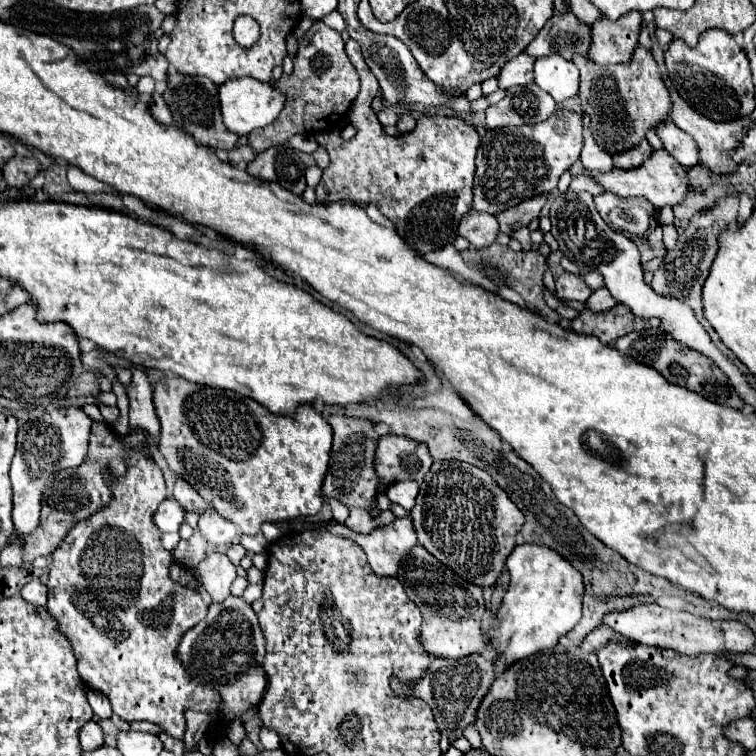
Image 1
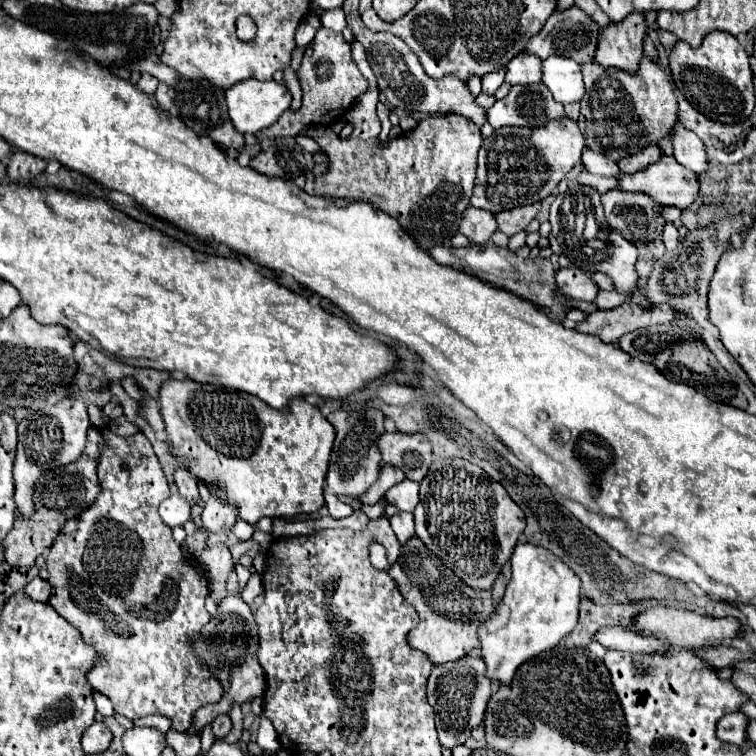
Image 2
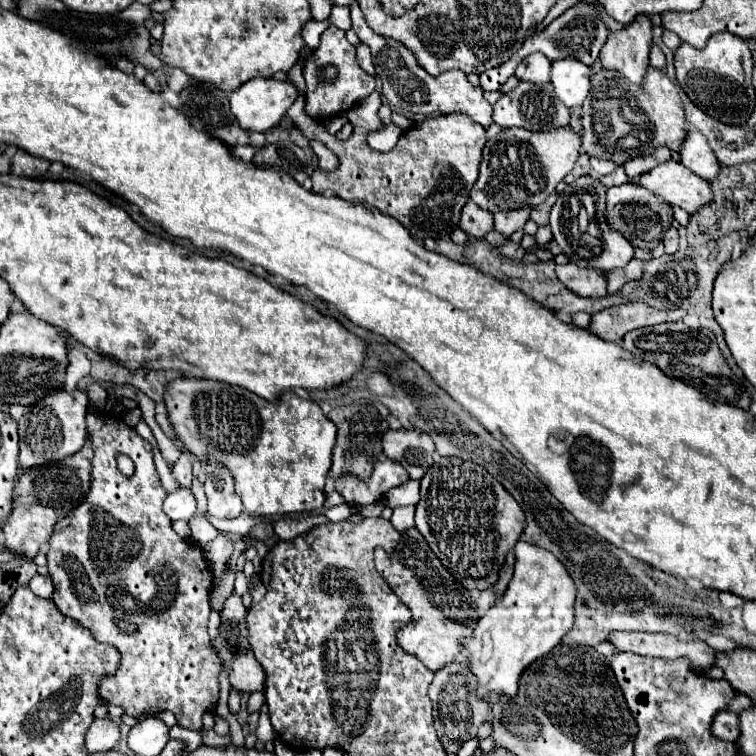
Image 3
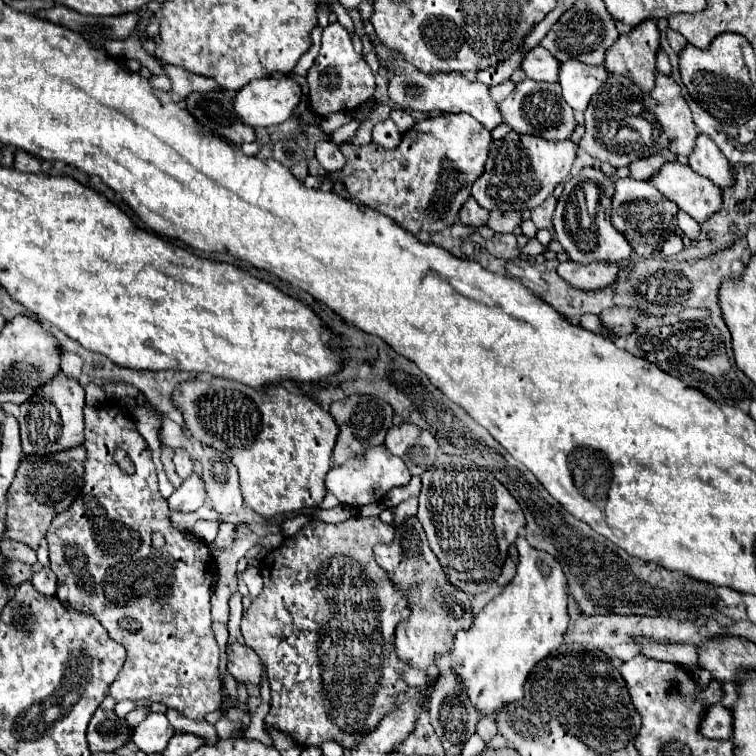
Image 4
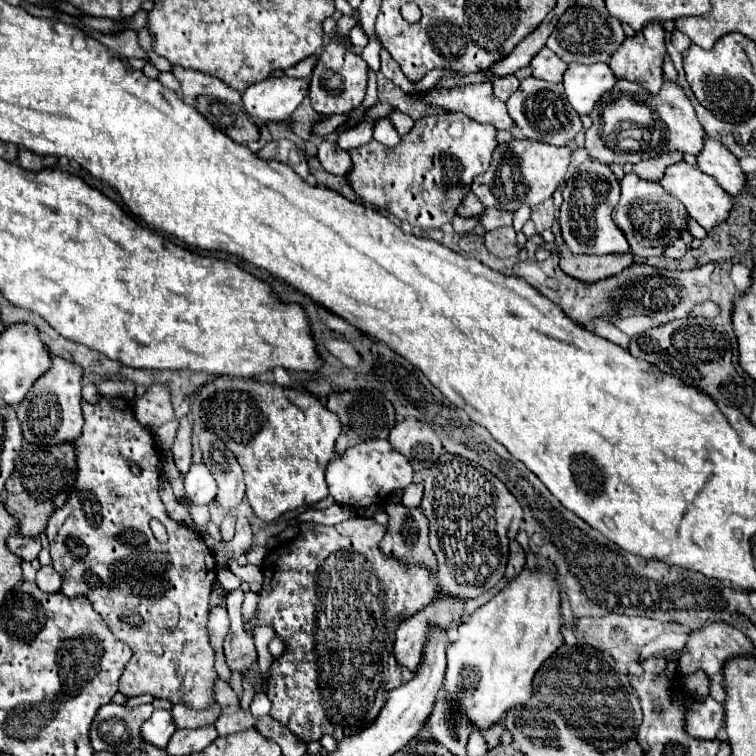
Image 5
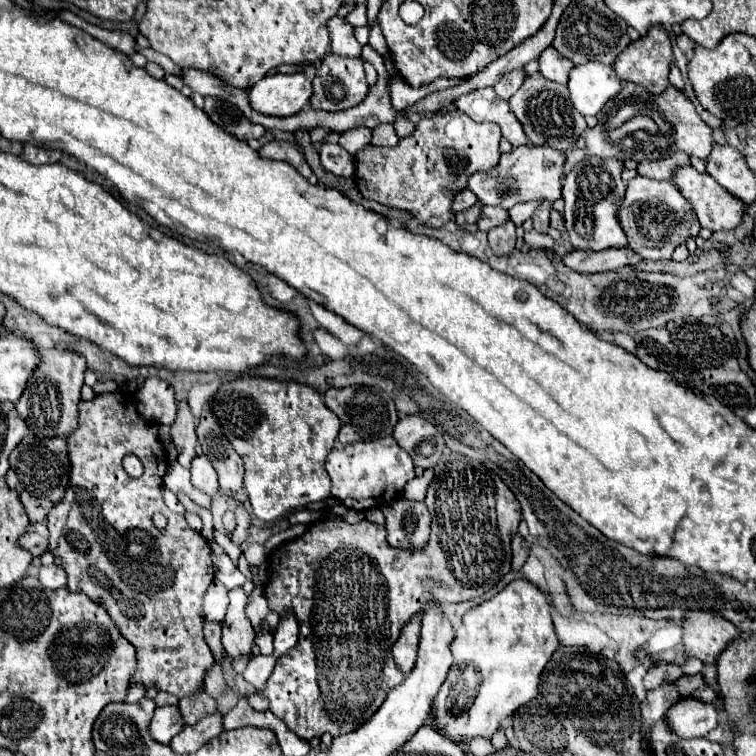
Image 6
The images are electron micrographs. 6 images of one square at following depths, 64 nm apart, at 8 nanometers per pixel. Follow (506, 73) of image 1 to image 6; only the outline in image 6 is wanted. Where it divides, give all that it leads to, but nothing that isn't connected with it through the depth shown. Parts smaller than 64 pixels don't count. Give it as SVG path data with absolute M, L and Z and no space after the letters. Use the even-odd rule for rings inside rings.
M552 46L546 48L538 60L540 60L540 72L546 80L560 82L560 84L568 82L568 74L574 68L572 60L562 58L562 54L558 54L558 50L554 50Z

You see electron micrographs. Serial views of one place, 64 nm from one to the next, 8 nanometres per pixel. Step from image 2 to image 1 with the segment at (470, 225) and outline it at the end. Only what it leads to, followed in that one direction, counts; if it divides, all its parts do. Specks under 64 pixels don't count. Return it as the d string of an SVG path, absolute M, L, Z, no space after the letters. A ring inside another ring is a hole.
M470 210L460 226L458 226L460 236L464 236L472 246L476 248L484 248L488 244L492 244L496 240L498 234L498 220L496 216L490 216L486 212L478 212L478 210Z

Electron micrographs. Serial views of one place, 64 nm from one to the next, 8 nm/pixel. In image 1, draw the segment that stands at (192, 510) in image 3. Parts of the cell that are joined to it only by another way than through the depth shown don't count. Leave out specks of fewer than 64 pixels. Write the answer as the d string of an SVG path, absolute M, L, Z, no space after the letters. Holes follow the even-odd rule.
M166 498L158 506L158 510L154 514L154 522L156 522L156 526L160 526L162 534L166 534L166 532L176 532L180 528L180 524L184 522L184 516L186 516L186 510L182 510L178 500Z

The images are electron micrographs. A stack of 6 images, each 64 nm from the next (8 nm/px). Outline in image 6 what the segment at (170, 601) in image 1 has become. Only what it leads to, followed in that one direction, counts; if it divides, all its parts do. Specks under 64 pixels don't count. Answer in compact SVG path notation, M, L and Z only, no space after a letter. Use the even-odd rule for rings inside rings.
M106 392L98 394L90 402L78 406L78 428L68 436L68 458L70 458L70 484L58 506L48 514L50 530L50 552L56 564L68 574L68 590L82 592L96 602L102 602L108 614L118 622L124 638L136 646L138 668L132 684L142 682L146 688L156 686L178 698L194 696L204 692L204 676L214 664L214 656L204 642L202 626L202 598L214 580L214 566L210 558L210 544L206 538L192 530L182 514L174 514L164 504L164 474L168 460L164 446L158 438L158 424L148 422L136 408L134 394ZM136 454L144 464L140 478L130 478L122 468L122 458ZM162 512L168 518L166 530L158 530L152 516ZM94 528L100 528L100 542L96 540Z

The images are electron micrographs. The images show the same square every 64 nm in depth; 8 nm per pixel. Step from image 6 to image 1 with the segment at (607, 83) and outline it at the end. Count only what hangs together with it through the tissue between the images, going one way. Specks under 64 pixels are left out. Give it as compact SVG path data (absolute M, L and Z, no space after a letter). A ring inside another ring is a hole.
M554 54L546 58L538 58L534 64L534 80L536 84L550 92L550 96L562 104L568 98L574 98L580 88L580 74L574 62Z

